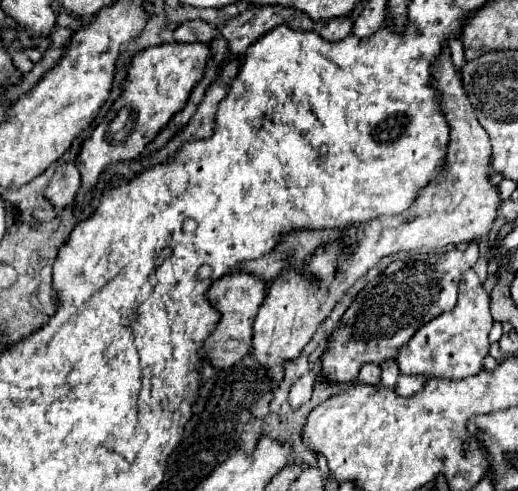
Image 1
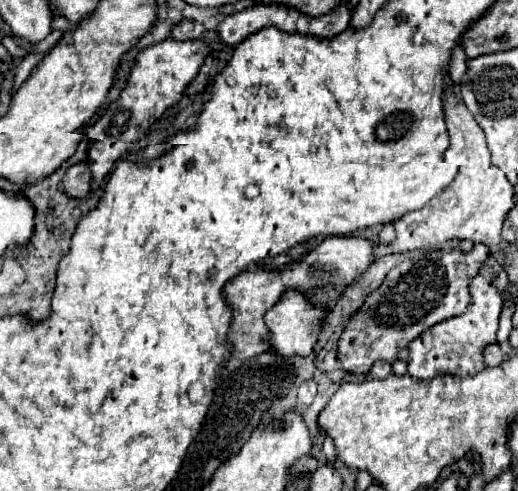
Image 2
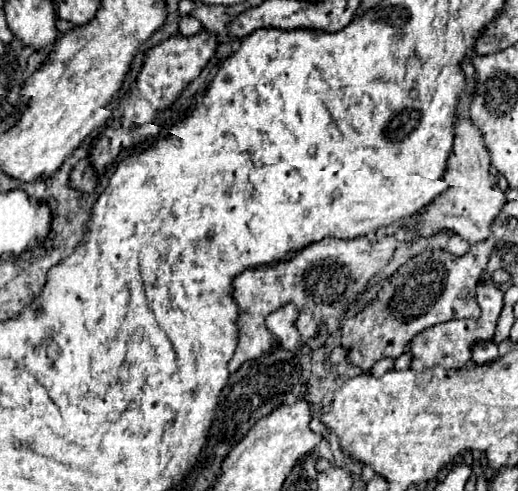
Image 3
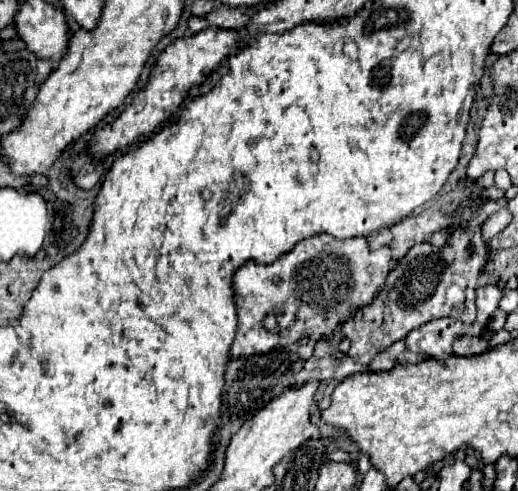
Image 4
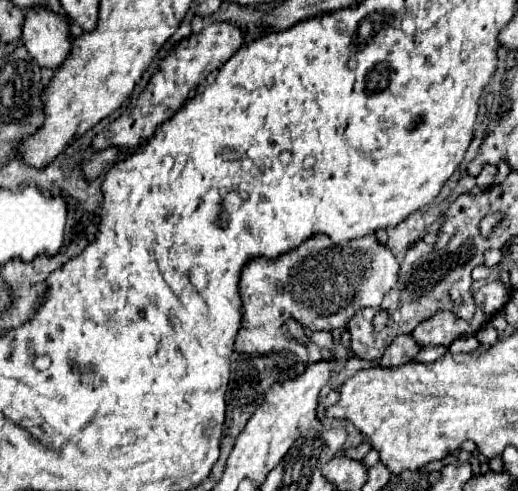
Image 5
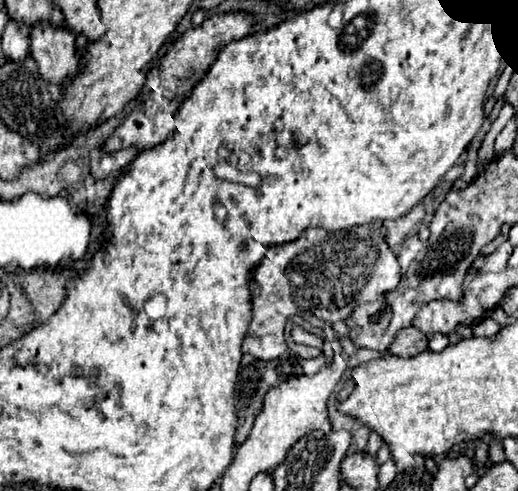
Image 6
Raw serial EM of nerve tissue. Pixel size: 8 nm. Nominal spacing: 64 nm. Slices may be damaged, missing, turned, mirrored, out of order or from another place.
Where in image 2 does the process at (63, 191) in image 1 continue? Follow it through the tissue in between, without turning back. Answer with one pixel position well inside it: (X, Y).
(77, 183)

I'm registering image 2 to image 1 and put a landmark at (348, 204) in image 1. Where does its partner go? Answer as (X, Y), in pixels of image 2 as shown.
(356, 204)

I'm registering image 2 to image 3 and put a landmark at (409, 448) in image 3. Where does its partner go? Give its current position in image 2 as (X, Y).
(410, 447)

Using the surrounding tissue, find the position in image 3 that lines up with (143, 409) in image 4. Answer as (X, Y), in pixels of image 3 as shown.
(150, 410)

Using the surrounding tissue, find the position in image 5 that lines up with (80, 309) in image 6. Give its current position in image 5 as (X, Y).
(76, 304)

